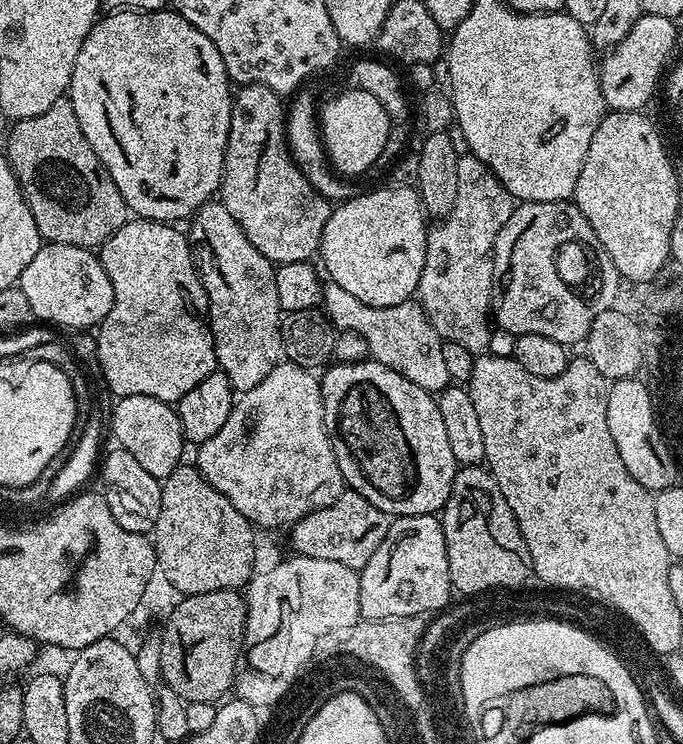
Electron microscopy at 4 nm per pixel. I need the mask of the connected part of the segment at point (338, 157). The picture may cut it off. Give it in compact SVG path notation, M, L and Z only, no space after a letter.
M353 87L352 92L340 92L333 100L323 101L320 108L320 132L324 136L324 148L332 167L341 177L356 178L380 160L380 155L390 144L392 120L386 114L382 102L374 94Z

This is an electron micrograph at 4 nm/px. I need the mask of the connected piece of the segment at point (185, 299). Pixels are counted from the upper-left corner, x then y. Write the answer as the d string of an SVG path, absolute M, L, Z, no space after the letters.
M129 218L122 226L122 230L118 230L110 238L106 238L106 242L98 249L100 261L106 270L106 278L110 278L110 286L114 290L114 302L110 314L106 314L104 321L95 329L94 335L98 346L99 375L104 376L109 390L114 394L113 397L146 394L150 398L158 398L162 402L175 405L186 394L190 394L190 390L194 390L194 386L198 386L198 382L202 382L202 378L217 371L214 338L212 337L212 328L208 324L208 295L203 282L200 281L200 271L196 269L196 257L192 255L192 246L188 242L187 235L181 229L179 232L176 228L179 227L172 222Z

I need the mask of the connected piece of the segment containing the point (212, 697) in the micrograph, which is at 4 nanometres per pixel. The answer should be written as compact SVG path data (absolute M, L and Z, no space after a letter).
M237 589L210 590L206 594L184 596L172 608L164 628L159 629L161 636L161 674L167 687L172 688L182 699L194 702L216 704L223 701L233 691L236 683L238 665L242 660L244 648L244 627L248 606L245 597Z

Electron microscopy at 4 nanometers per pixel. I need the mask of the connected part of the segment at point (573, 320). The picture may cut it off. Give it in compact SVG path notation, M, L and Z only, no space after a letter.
M559 200L558 202L520 202L515 205L506 218L506 226L498 230L498 238L494 242L492 251L492 279L494 281L494 320L502 330L510 330L514 335L522 334L546 334L546 338L554 338L554 342L562 342L569 346L575 346L576 343L587 341L590 326L594 326L594 318L602 314L606 309L613 307L617 303L616 295L620 292L622 277L614 262L610 262L610 254L606 254L606 246L598 242L598 234L586 222L583 214L577 210L575 203Z

